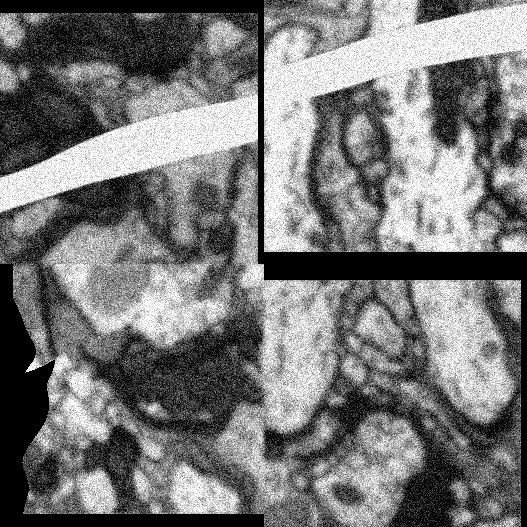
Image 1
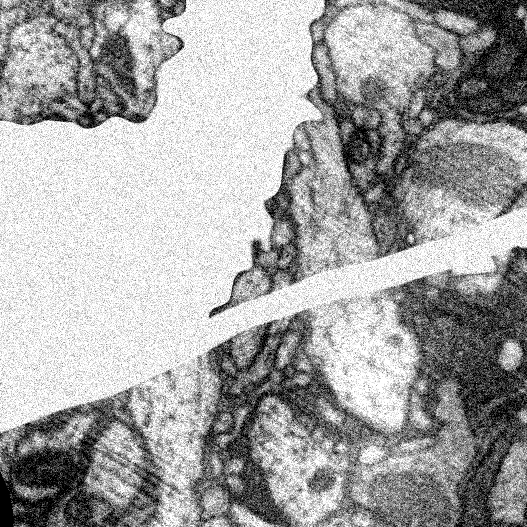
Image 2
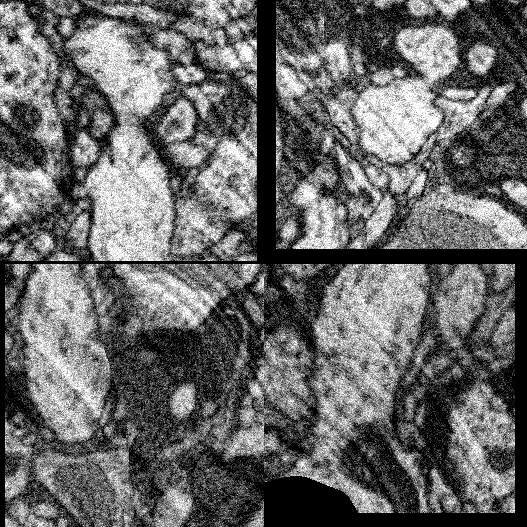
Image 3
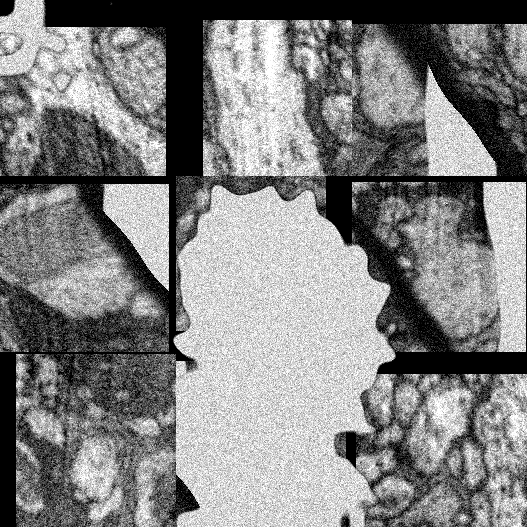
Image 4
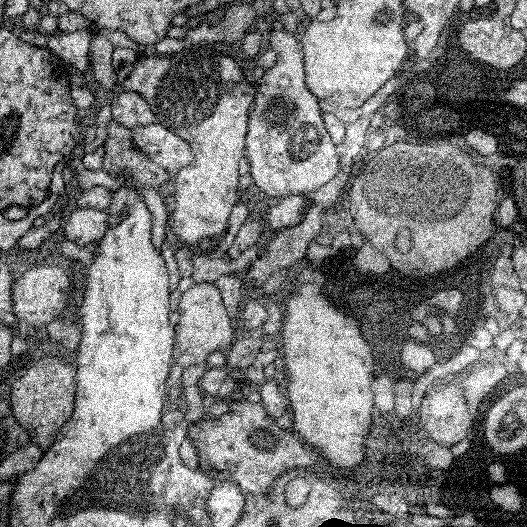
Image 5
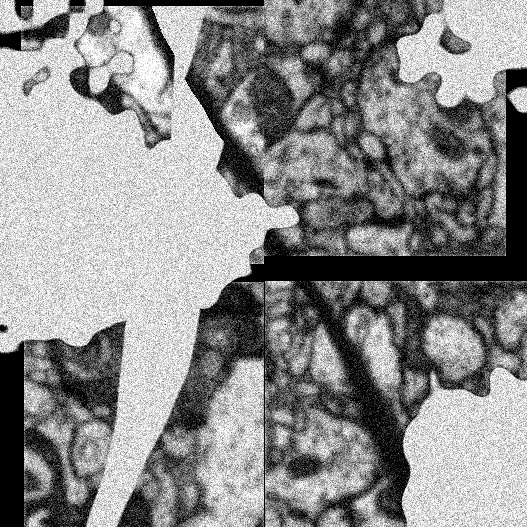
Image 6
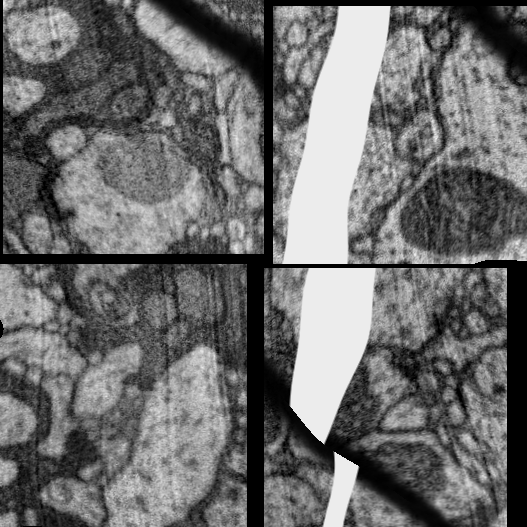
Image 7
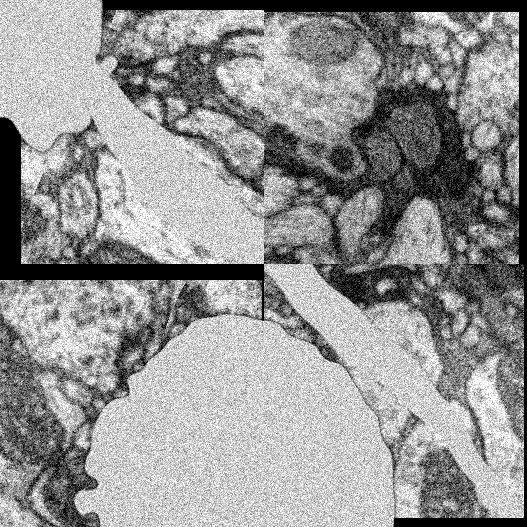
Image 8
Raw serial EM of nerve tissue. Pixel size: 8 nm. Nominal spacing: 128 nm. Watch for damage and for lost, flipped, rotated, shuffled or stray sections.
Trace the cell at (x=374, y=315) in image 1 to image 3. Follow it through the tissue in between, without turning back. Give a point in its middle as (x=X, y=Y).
(x=457, y=302)

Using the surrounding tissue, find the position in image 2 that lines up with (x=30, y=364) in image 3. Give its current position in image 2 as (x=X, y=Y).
(x=322, y=362)

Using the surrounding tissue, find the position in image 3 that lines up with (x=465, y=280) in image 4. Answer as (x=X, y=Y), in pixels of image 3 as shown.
(x=402, y=113)

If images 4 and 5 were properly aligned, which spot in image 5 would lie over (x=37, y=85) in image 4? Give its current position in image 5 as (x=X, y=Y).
(x=138, y=417)

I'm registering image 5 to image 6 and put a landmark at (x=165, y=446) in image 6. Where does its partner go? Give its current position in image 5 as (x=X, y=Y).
(x=405, y=402)

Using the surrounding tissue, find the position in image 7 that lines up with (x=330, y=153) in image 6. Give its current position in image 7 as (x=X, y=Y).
(x=418, y=455)

